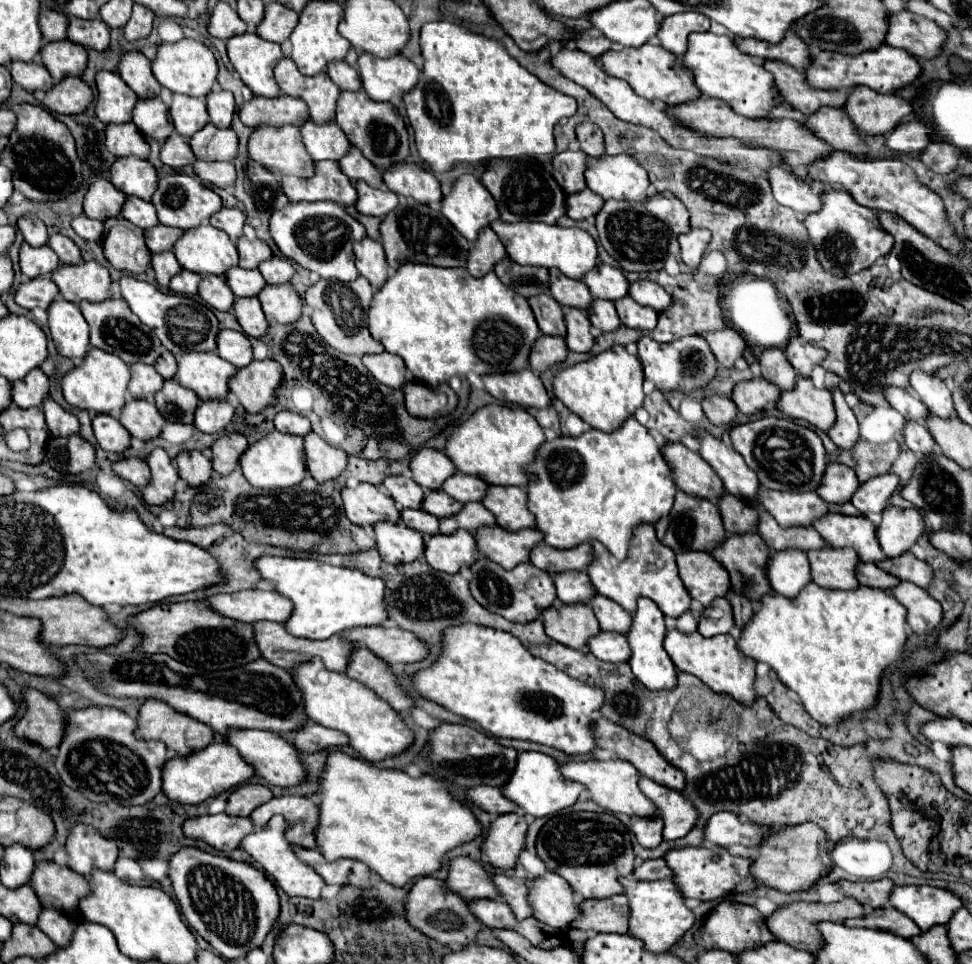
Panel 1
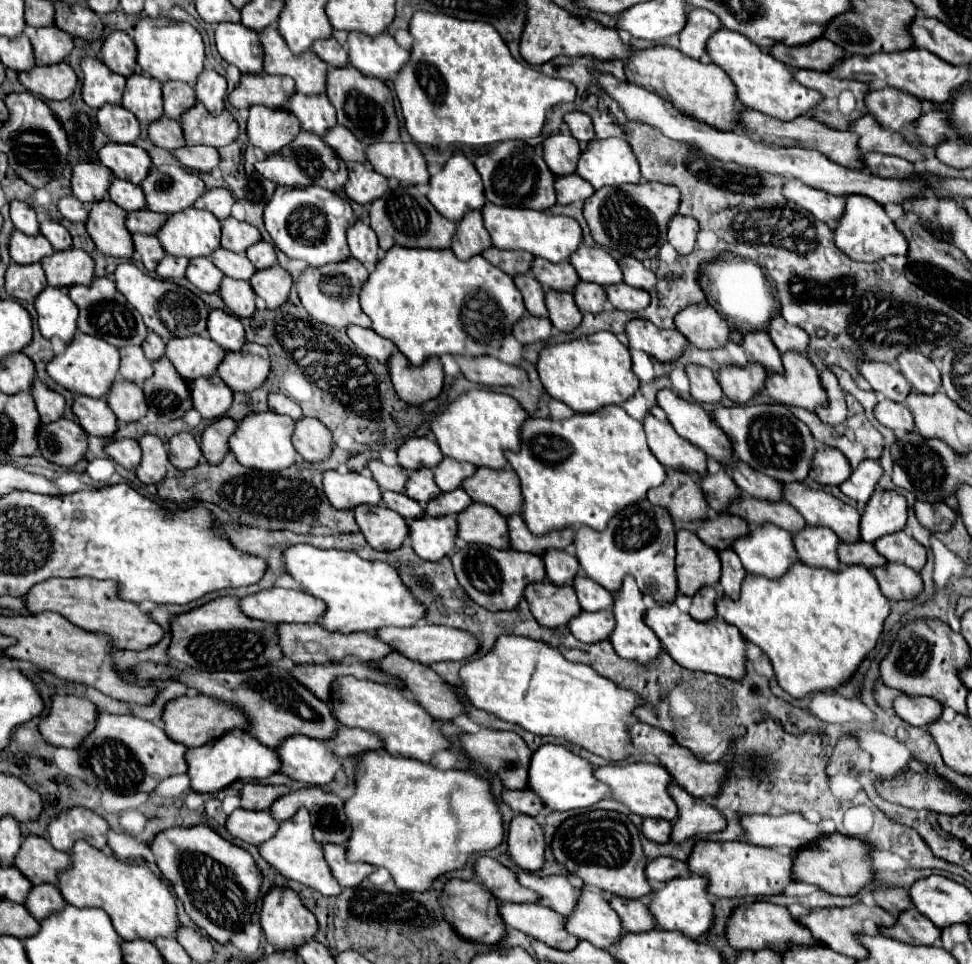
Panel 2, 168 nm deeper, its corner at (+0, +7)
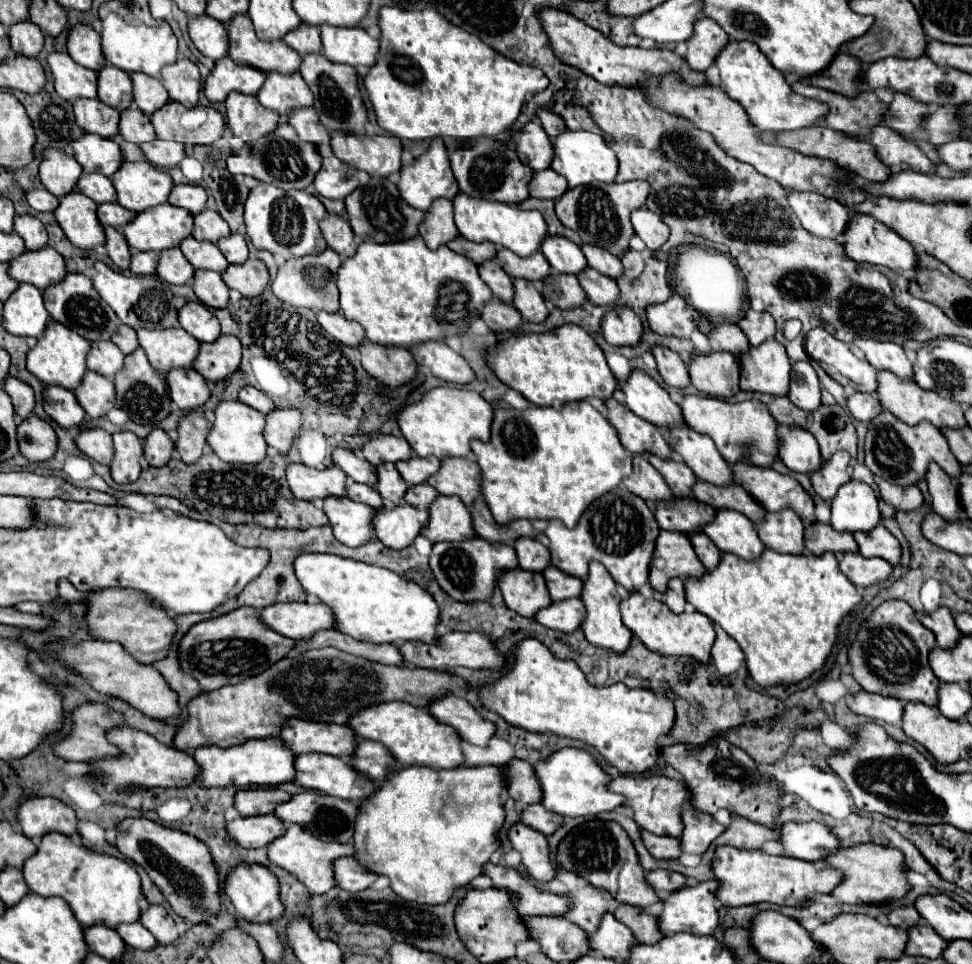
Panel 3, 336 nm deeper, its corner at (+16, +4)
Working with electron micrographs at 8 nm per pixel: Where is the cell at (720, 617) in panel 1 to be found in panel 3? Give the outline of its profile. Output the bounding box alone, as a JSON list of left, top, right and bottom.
[666,578,686,614]

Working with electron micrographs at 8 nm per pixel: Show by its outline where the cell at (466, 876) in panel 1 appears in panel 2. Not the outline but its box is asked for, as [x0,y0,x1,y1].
[476,855,540,903]

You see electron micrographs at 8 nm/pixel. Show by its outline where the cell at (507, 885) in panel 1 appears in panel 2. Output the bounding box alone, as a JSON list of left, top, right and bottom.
[520,873,580,913]

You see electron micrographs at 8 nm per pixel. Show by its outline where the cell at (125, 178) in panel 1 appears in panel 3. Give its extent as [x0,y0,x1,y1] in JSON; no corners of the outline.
[72,134,124,176]

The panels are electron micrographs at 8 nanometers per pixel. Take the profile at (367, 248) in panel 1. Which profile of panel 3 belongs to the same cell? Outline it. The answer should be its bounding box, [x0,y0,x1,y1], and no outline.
[320,216,358,258]

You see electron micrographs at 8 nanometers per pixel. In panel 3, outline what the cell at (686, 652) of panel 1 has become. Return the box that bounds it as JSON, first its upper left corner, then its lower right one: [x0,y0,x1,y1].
[620,592,716,664]

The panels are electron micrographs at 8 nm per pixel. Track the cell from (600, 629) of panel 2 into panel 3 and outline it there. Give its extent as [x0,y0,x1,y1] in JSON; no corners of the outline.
[534,598,584,632]

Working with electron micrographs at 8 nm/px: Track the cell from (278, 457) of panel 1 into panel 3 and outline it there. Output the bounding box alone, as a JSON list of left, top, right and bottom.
[208,402,266,464]

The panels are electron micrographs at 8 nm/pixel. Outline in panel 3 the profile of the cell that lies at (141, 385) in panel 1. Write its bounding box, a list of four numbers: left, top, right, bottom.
[88,342,124,378]

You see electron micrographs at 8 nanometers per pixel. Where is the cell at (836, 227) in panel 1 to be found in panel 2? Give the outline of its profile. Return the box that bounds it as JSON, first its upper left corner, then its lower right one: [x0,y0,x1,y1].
[834,197,908,261]

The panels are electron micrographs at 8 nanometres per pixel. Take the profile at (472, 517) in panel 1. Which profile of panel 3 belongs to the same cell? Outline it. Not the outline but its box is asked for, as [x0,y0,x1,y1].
[404,484,440,508]

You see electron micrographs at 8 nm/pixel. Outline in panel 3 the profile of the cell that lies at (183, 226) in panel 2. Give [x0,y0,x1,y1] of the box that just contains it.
[122,204,194,250]

